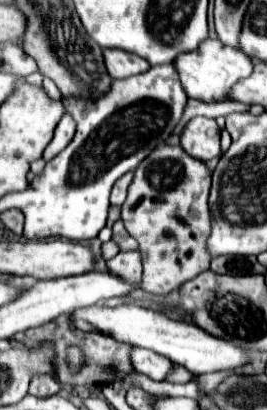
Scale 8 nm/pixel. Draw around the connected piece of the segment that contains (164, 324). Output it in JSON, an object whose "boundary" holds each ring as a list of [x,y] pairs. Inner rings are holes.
{"boundary":[[[91,305],[91,307],[77,309],[71,317],[79,329],[101,331],[121,343],[151,349],[151,351],[171,359],[173,363],[185,367],[193,375],[205,375],[205,373],[215,373],[215,371],[233,371],[233,369],[239,369],[251,361],[249,351],[235,347],[227,339],[217,339],[215,335],[209,335],[205,329],[197,327],[193,321],[177,321],[177,319],[171,319],[171,317],[159,313],[159,311],[141,309],[135,305],[113,307],[113,309],[103,307],[103,305]]]}

